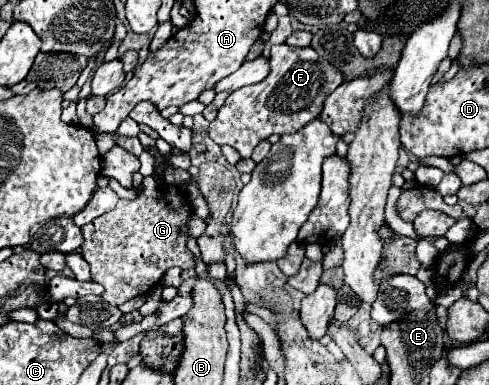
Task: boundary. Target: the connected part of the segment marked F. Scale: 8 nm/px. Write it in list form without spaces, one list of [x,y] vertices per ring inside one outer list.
[[[274,45],[272,47],[272,55],[270,55],[270,73],[264,81],[256,83],[256,85],[248,85],[248,87],[240,87],[234,93],[230,93],[230,97],[226,99],[226,103],[220,107],[218,117],[210,123],[210,137],[214,143],[218,145],[230,145],[234,147],[242,157],[250,157],[254,147],[268,139],[270,135],[286,135],[286,133],[296,133],[300,131],[304,125],[308,125],[310,121],[314,121],[324,105],[324,99],[342,83],[342,75],[338,69],[330,67],[326,61],[320,61],[320,57],[314,53],[312,47],[290,47],[290,45]]]

